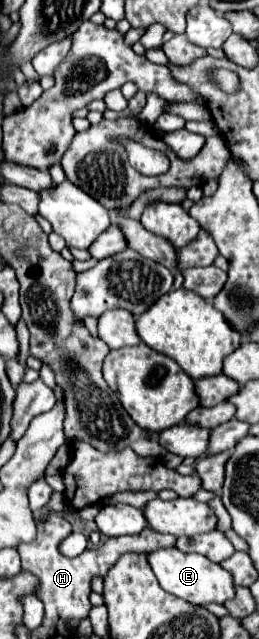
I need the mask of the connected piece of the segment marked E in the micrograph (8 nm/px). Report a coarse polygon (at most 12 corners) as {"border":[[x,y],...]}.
{"border":[[176,548],[150,552],[160,586],[190,604],[234,598],[228,570]]}

